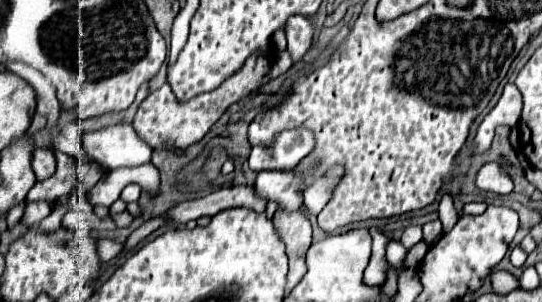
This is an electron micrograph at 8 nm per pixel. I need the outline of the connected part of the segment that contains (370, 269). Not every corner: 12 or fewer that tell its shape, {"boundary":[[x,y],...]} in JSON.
{"boundary":[[371,226],[373,256],[365,284],[381,286],[387,278],[385,236]]}

